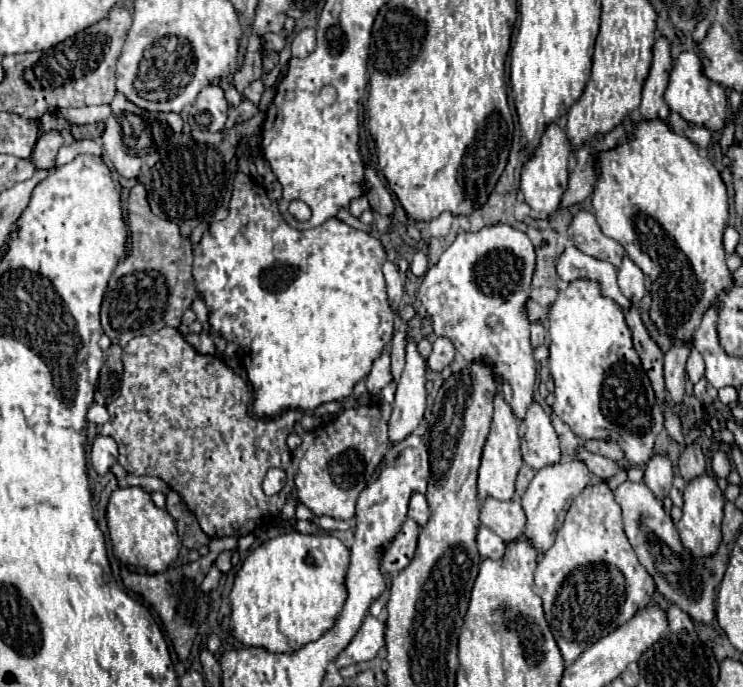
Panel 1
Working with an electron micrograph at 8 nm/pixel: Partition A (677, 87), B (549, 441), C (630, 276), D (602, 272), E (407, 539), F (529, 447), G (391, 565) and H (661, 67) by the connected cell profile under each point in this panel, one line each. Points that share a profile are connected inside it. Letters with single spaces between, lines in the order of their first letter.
A
B F
C
D
E G
H

